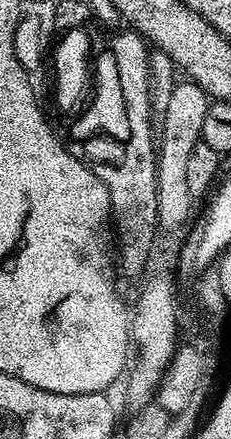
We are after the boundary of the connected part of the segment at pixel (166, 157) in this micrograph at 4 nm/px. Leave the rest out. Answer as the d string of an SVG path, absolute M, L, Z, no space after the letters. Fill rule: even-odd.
M185 82L186 84L178 84L170 92L170 97L166 100L166 109L162 112L162 132L160 128L160 135L156 140L156 167L154 169L154 181L156 182L156 210L158 211L159 225L163 224L178 224L181 220L186 220L190 216L190 203L192 203L192 197L188 190L188 154L192 154L192 146L196 146L200 143L200 137L202 135L202 127L204 126L204 114L206 113L206 105L208 103L208 97L197 84L193 82Z

